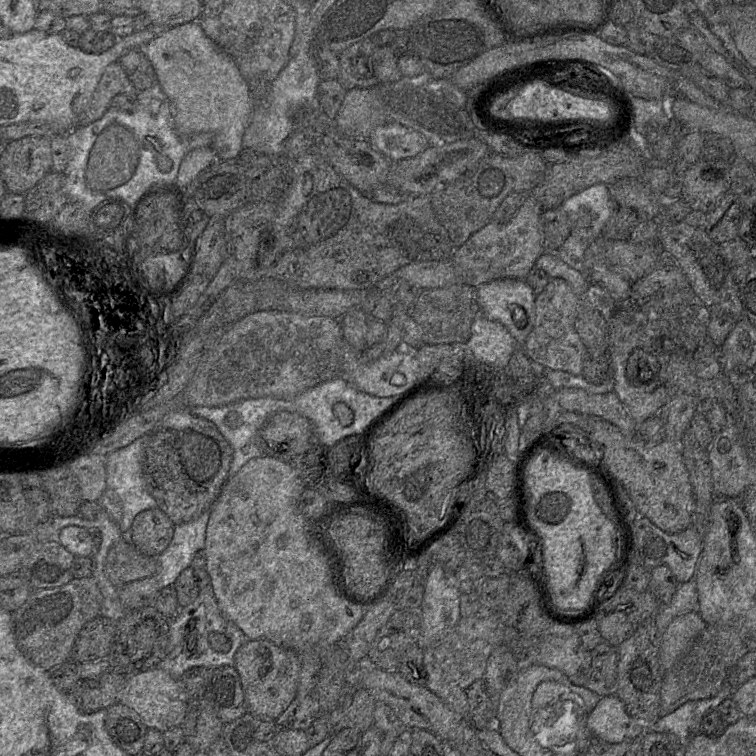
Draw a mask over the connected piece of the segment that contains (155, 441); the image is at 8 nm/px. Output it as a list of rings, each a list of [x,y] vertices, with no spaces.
[[[178,410],[169,413],[160,422],[160,425],[156,430],[147,434],[144,439],[144,449],[143,449],[143,478],[145,480],[145,486],[149,493],[154,497],[157,502],[157,507],[161,509],[169,519],[174,523],[175,526],[191,522],[196,520],[203,512],[211,509],[212,505],[219,496],[224,485],[228,481],[228,473],[230,465],[233,459],[233,449],[229,442],[224,438],[224,436],[219,432],[217,427],[211,421],[194,415],[189,410]]]

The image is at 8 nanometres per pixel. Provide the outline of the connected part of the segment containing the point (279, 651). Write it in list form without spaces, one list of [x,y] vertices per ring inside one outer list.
[[[247,640],[234,656],[234,667],[244,690],[247,713],[276,721],[297,695],[302,664],[298,653],[292,649],[280,647],[268,640]]]

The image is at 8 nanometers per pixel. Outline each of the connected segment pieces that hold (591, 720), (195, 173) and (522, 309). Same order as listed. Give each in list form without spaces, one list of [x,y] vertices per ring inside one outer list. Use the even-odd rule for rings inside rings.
[[[616,694],[601,698],[586,718],[590,732],[607,743],[622,743],[641,738],[644,727],[628,715],[625,705]]]
[[[200,147],[190,151],[180,163],[176,186],[172,192],[182,196],[183,189],[201,175],[215,161],[215,158],[215,151],[209,147]]]
[[[515,278],[493,280],[477,287],[477,296],[481,314],[504,325],[522,346],[532,331],[536,319],[536,294],[526,280]]]

